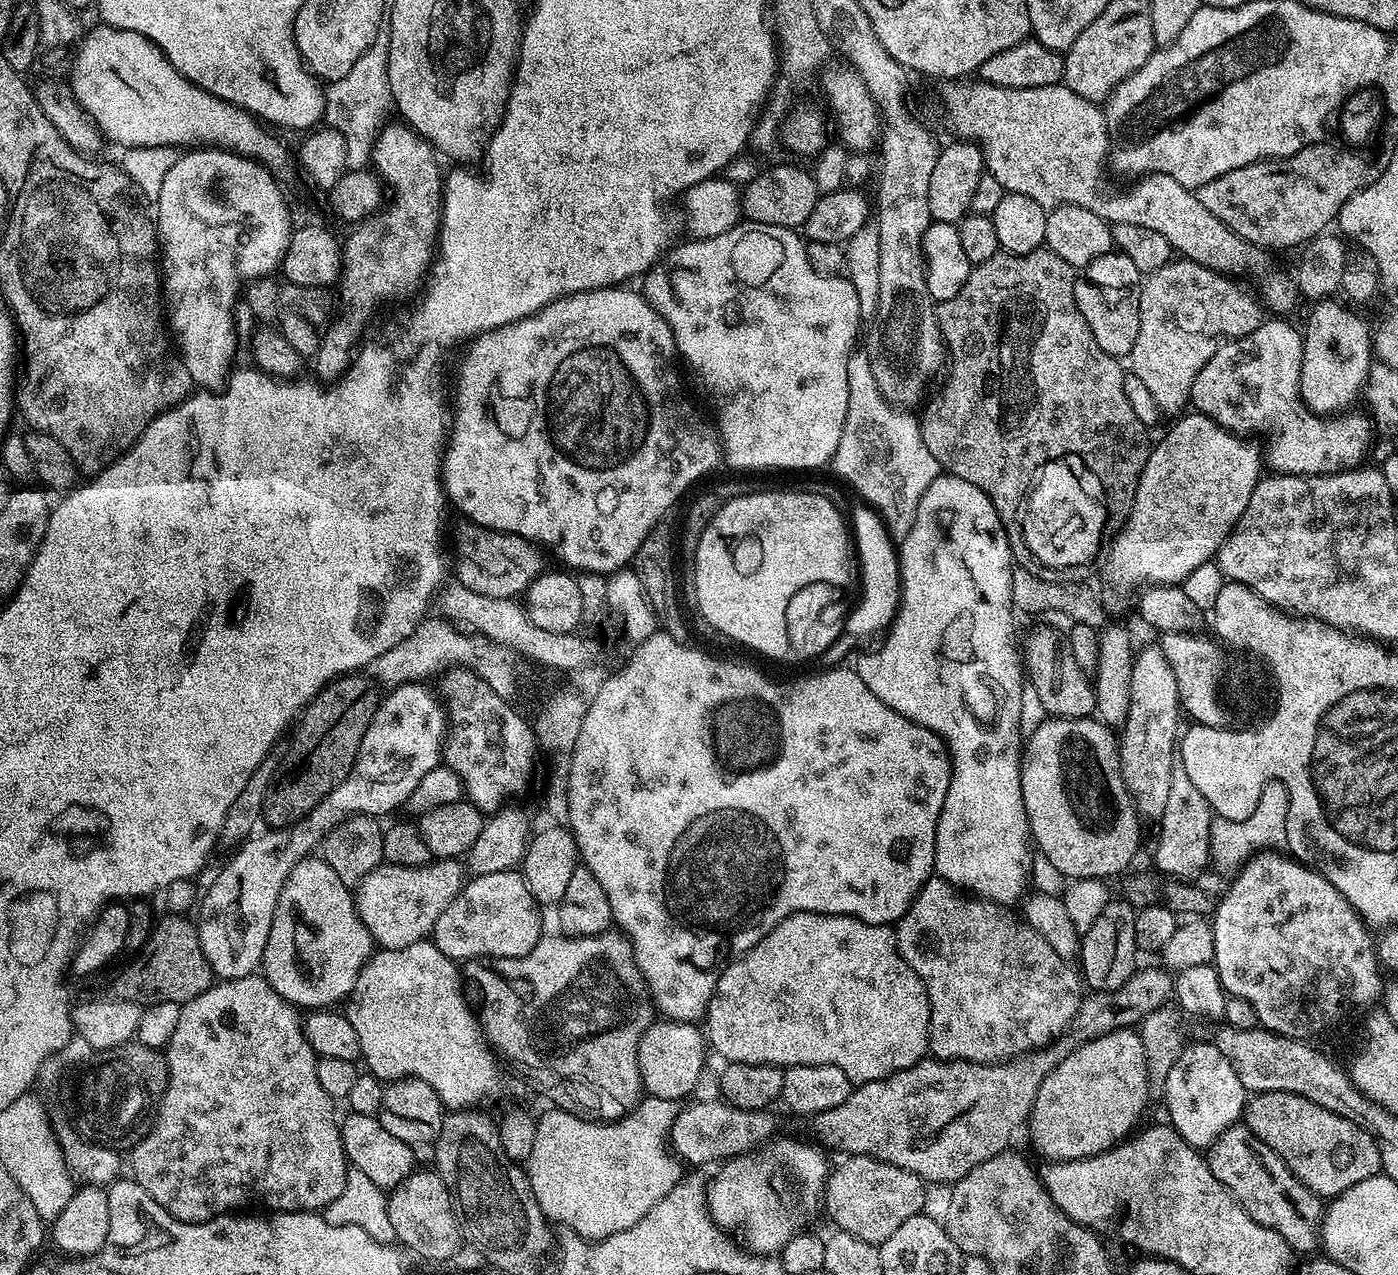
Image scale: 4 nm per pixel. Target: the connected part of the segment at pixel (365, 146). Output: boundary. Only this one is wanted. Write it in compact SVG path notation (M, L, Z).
M386 18L378 30L378 38L350 66L350 71L342 78L331 81L324 93L324 120L327 127L338 130L346 138L346 162L349 169L364 170L372 159L372 147L376 137L389 123L394 105L388 81L388 55L390 54L390 22Z

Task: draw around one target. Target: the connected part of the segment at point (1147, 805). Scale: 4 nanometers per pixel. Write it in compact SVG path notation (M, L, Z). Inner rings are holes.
M1152 646L1152 648L1144 648L1135 653L1133 659L1133 673L1131 675L1131 687L1130 687L1130 710L1129 716L1126 718L1122 731L1118 736L1118 751L1120 753L1120 773L1124 779L1124 785L1126 790L1132 796L1132 803L1136 805L1136 811L1145 821L1152 820L1152 822L1159 821L1160 817L1163 814L1163 811L1166 810L1166 804L1169 801L1170 793L1170 782L1171 782L1171 762L1174 755L1178 750L1178 731L1176 732L1176 723L1179 722L1181 716L1182 720L1182 709L1180 706L1180 699L1176 693L1176 683L1174 682L1174 674L1170 674L1170 668L1166 662L1162 653L1160 653L1159 647Z

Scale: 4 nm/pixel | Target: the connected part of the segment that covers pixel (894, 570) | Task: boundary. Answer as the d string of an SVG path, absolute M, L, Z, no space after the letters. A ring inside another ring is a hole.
M863 502L856 504L852 512L852 520L850 516L850 524L854 537L854 552L858 561L858 576L862 578L863 595L858 608L849 611L844 630L854 638L864 638L891 625L902 599L902 585L899 553L895 541L874 508Z

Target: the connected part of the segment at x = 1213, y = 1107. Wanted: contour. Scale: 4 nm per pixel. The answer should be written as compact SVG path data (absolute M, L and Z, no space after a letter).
M1214 1042L1189 1043L1180 1053L1178 1062L1174 1062L1174 1066L1170 1066L1170 1074L1164 1083L1162 1099L1164 1099L1165 1106L1168 1107L1169 1117L1167 1116L1167 1119L1172 1127L1176 1128L1178 1134L1182 1134L1184 1141L1193 1148L1204 1150L1216 1140L1222 1130L1226 1130L1243 1117L1246 1093L1238 1074L1234 1074L1234 1066L1230 1066L1226 1054L1222 1054L1222 1050L1218 1050L1218 1046Z

